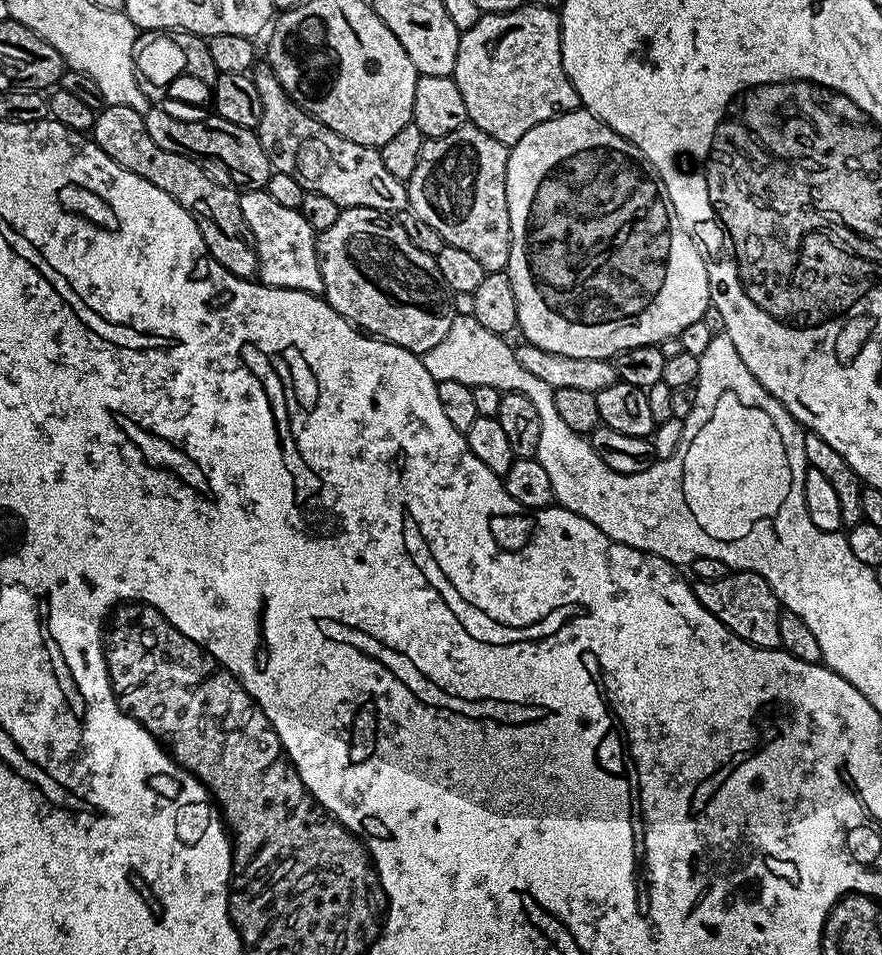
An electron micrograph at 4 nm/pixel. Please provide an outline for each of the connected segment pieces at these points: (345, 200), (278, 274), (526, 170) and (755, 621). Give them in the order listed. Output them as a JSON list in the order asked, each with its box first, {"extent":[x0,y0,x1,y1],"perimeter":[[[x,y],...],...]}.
[{"extent":[254,71,409,214],"perimeter":[[[257,71],[254,76],[258,95],[262,97],[258,135],[275,171],[290,174],[305,192],[326,194],[326,198],[338,202],[341,209],[373,208],[385,214],[399,214],[409,207],[405,181],[394,178],[394,174],[386,170],[377,149],[334,134],[334,130],[318,122],[318,118],[299,108],[271,71],[263,71]]]},{"extent":[240,190,323,293],"perimeter":[[[266,190],[259,192],[240,192],[242,218],[250,226],[258,254],[259,283],[269,284],[272,288],[289,288],[299,292],[323,293],[322,270],[318,270],[316,253],[317,233],[313,232],[310,222],[302,218],[298,208],[281,206],[274,202]]]},{"extent":[506,110,710,360],"perimeter":[[[577,110],[575,112],[567,112],[564,116],[555,116],[553,120],[542,122],[538,126],[534,126],[534,130],[530,130],[530,134],[526,134],[517,144],[511,145],[508,153],[508,165],[506,166],[506,206],[510,214],[510,234],[512,235],[512,246],[510,248],[510,258],[508,259],[508,267],[506,269],[510,282],[514,286],[514,298],[518,302],[518,332],[524,335],[527,343],[537,344],[542,350],[546,350],[550,354],[566,354],[566,358],[598,358],[599,360],[611,360],[617,356],[619,352],[625,352],[631,348],[638,346],[646,346],[654,344],[659,346],[664,339],[671,336],[680,336],[682,330],[686,330],[686,326],[690,326],[693,322],[702,320],[704,311],[710,303],[708,295],[708,275],[706,274],[706,266],[704,265],[704,253],[700,251],[699,244],[692,239],[689,232],[682,226],[682,222],[678,218],[678,214],[674,210],[674,202],[670,202],[670,194],[666,194],[666,186],[662,182],[660,175],[654,170],[654,166],[642,154],[642,150],[638,150],[638,146],[634,146],[626,138],[622,138],[614,130],[610,130],[610,126],[606,126],[597,116],[592,115],[587,110]]]},{"extent":[692,570,782,648],"perimeter":[[[732,570],[717,580],[696,580],[692,584],[692,593],[710,614],[714,614],[714,618],[718,618],[718,622],[722,622],[722,626],[726,626],[726,630],[738,634],[738,638],[759,648],[780,648],[778,622],[782,605],[766,578],[753,572]]]}]

